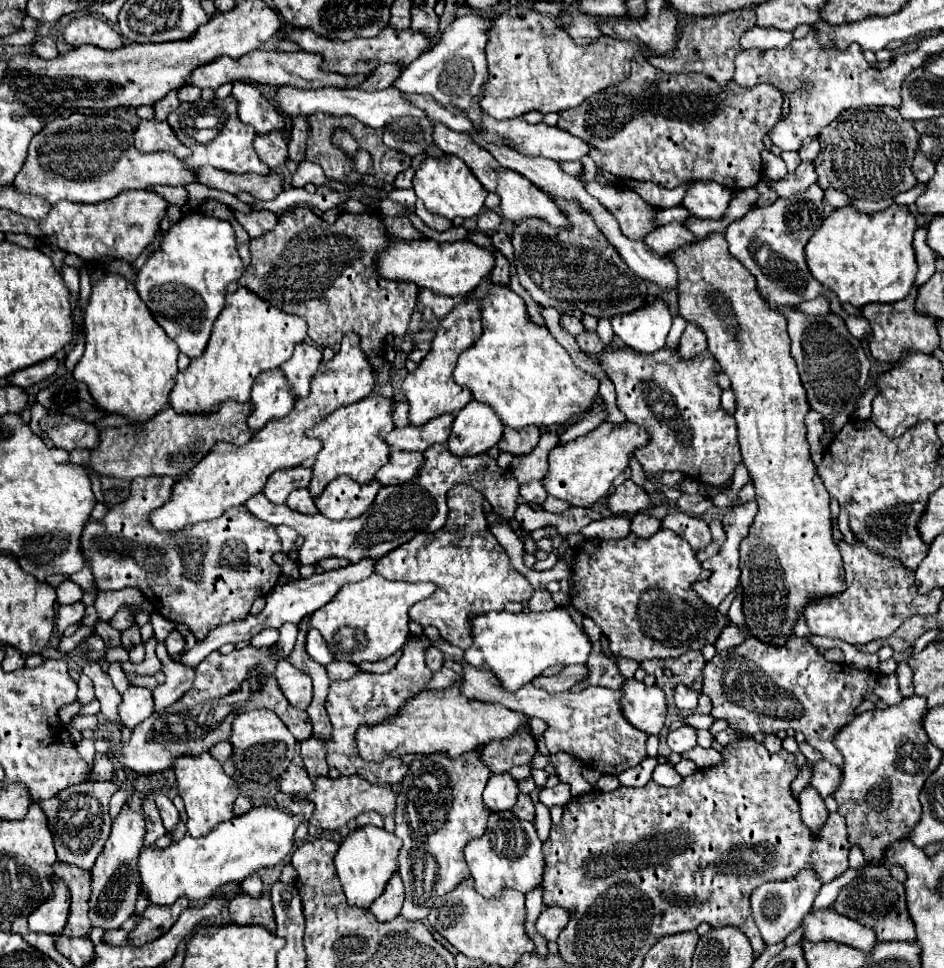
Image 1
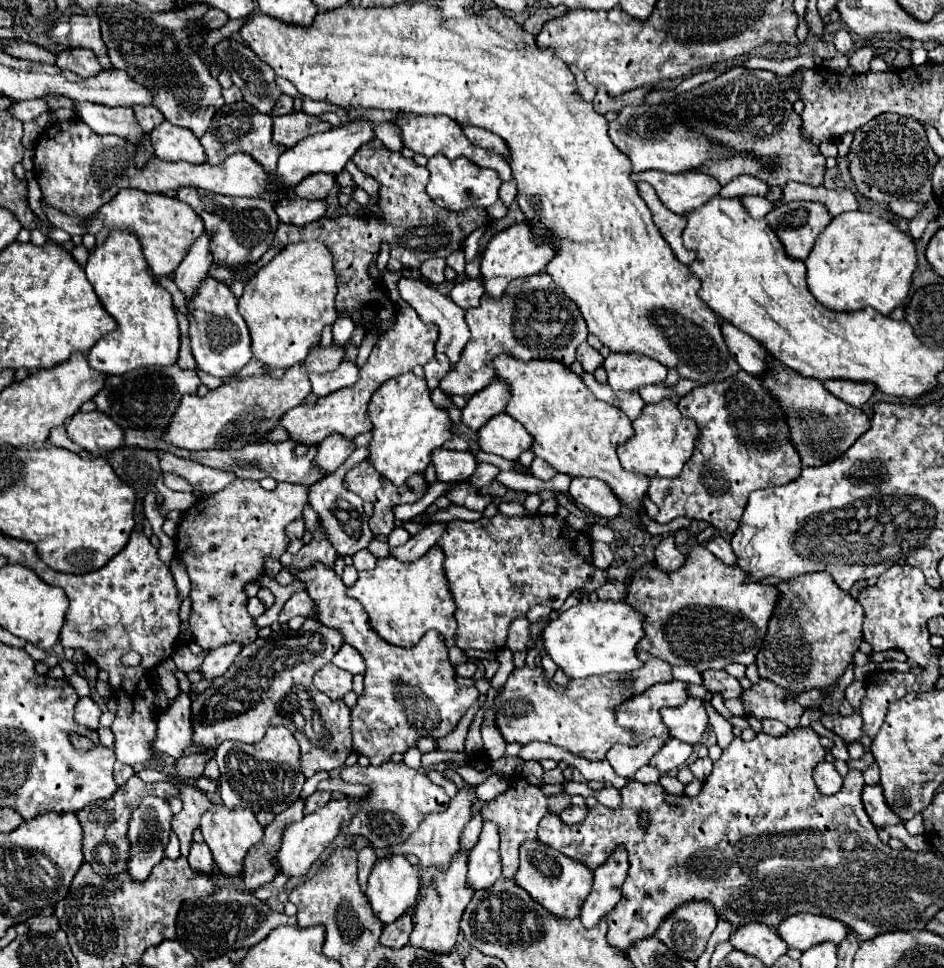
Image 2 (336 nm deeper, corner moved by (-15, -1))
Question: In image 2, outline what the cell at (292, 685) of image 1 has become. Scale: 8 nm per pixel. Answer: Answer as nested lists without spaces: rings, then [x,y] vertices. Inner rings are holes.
[[[325,665],[323,669],[319,669],[313,677],[315,687],[325,693],[331,699],[343,699],[345,693],[349,693],[353,689],[353,675],[331,665]]]

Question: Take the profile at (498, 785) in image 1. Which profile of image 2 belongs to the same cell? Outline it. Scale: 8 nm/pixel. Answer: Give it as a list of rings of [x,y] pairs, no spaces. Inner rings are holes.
[[[485,823],[479,843],[469,855],[467,885],[471,889],[489,889],[501,877],[501,857],[499,857],[499,831],[495,823]]]

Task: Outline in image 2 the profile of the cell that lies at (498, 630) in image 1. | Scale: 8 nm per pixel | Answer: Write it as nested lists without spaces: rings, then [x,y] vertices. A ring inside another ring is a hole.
[[[579,601],[569,611],[559,613],[545,631],[545,651],[559,665],[559,669],[575,679],[589,675],[605,675],[605,673],[627,673],[635,671],[643,665],[637,657],[637,643],[645,635],[643,617],[625,601]]]

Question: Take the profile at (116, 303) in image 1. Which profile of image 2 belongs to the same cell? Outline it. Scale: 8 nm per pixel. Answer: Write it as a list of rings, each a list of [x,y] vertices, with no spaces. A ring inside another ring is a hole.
[[[111,229],[105,243],[91,251],[85,273],[99,301],[117,321],[117,329],[103,335],[89,351],[89,365],[107,375],[123,375],[135,367],[173,365],[179,353],[179,327],[173,299],[149,271],[139,237],[129,229]]]

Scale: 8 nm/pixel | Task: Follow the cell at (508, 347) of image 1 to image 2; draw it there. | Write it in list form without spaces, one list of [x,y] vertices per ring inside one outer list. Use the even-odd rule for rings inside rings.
[[[501,355],[493,363],[497,377],[507,381],[511,387],[513,397],[509,399],[507,413],[523,423],[535,437],[533,453],[537,457],[545,459],[559,473],[569,477],[597,477],[605,481],[621,505],[635,513],[645,513],[643,499],[647,497],[651,479],[625,471],[617,457],[617,447],[635,433],[629,417],[625,417],[617,407],[595,399],[595,395],[585,387],[583,379],[557,361],[539,359],[523,363]]]

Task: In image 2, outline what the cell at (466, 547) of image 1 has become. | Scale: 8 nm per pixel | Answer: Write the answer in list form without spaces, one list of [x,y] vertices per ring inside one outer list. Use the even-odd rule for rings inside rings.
[[[497,513],[491,519],[481,517],[479,521],[451,521],[437,545],[443,547],[445,553],[443,571],[457,607],[453,613],[457,621],[455,645],[463,651],[499,651],[505,647],[511,621],[523,617],[533,605],[547,605],[557,611],[575,589],[585,589],[591,593],[607,583],[607,571],[593,565],[591,539],[585,535],[585,531],[577,531],[567,525],[567,521],[559,515],[535,513],[505,517]]]

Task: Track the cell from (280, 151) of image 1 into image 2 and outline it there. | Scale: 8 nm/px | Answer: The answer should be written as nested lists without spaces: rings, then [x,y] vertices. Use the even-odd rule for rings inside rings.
[[[293,111],[293,113],[279,115],[273,119],[273,141],[277,145],[293,147],[303,137],[307,137],[311,133],[329,131],[329,129],[331,129],[331,123],[321,121],[319,117],[307,115],[303,111]]]

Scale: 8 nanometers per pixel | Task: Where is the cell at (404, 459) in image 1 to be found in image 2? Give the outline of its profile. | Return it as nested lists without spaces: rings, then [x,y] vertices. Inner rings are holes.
[[[437,449],[431,461],[435,463],[439,481],[463,481],[469,479],[477,469],[477,459],[471,451]]]

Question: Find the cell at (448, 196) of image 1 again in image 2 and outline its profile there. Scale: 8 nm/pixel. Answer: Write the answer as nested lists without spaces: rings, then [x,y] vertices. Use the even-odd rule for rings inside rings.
[[[435,155],[427,161],[425,167],[431,173],[427,193],[443,209],[463,211],[469,207],[491,207],[499,199],[499,187],[501,187],[499,175],[493,169],[483,169],[483,167],[475,165],[467,157],[457,157],[453,161],[449,161],[443,155]]]

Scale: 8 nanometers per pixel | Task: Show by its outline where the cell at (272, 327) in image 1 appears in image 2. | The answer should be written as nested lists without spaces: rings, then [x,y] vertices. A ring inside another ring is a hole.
[[[321,241],[289,243],[255,277],[245,283],[239,313],[249,325],[253,357],[269,369],[289,369],[303,361],[309,347],[321,341],[321,331],[337,319],[335,273],[331,251]]]

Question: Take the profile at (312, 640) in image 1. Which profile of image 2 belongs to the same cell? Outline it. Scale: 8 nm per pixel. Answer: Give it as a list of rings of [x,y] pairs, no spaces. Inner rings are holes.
[[[343,645],[343,647],[339,649],[339,653],[333,657],[333,663],[335,663],[337,667],[353,673],[353,675],[365,673],[365,661],[363,661],[361,653],[359,653],[355,647],[351,647],[351,645]]]

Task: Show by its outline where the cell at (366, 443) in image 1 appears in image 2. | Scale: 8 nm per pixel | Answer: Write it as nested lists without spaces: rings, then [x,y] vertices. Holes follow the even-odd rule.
[[[411,371],[385,381],[373,393],[369,403],[369,417],[373,423],[369,461],[393,485],[403,485],[409,475],[423,473],[431,463],[431,453],[441,449],[443,443],[453,437],[453,423],[447,409],[433,403],[425,377],[417,377]]]

